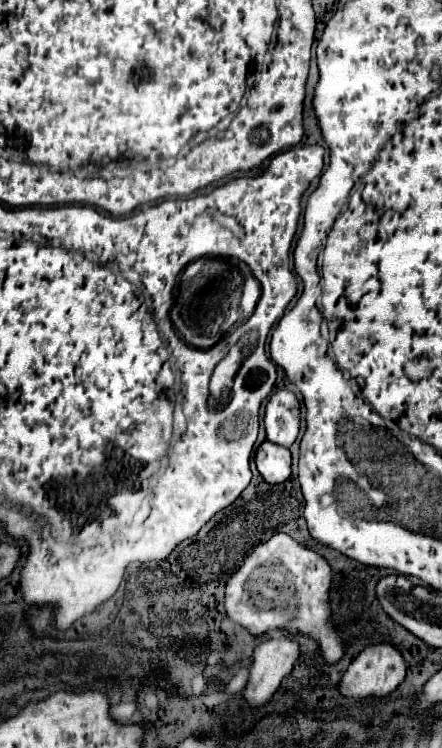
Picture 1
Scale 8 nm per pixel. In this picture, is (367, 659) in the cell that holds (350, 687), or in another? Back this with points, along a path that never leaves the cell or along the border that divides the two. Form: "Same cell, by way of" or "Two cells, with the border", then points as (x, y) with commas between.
Same cell, by way of (356, 682), (361, 670)

